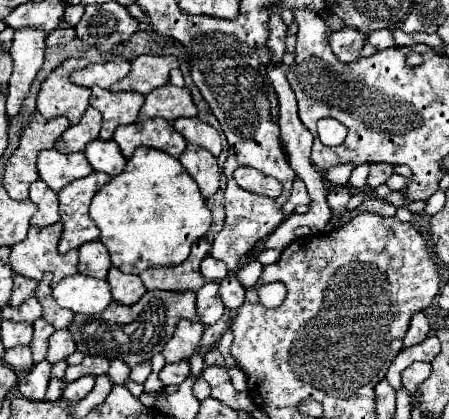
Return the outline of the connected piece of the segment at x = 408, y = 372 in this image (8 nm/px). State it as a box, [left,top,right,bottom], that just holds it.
[403,363,431,401]

